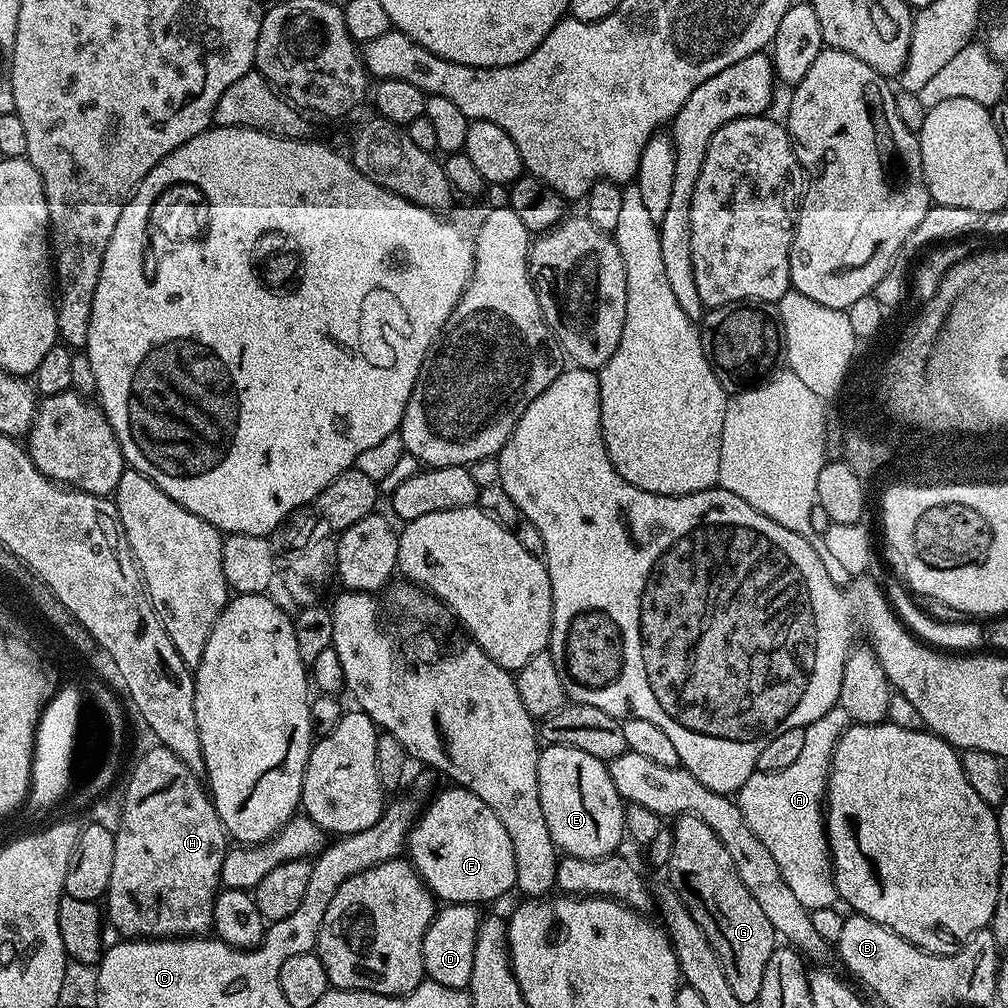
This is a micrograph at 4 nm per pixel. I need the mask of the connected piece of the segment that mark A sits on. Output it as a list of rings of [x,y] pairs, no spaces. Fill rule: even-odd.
[[[838,706],[831,708],[804,729],[806,742],[791,766],[777,772],[752,772],[738,793],[746,826],[750,826],[750,830],[754,830],[766,845],[766,850],[770,850],[794,898],[809,910],[831,908],[838,900],[832,877],[832,854],[828,851],[826,797],[834,750],[851,723],[853,721],[846,710]]]

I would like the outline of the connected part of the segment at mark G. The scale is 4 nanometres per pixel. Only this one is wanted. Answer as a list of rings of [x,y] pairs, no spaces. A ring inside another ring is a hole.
[[[683,815],[671,825],[671,830],[676,841],[666,869],[667,883],[682,898],[686,910],[694,914],[694,922],[706,930],[706,938],[710,938],[710,946],[714,946],[738,1002],[755,1005],[758,990],[762,990],[766,962],[770,962],[770,954],[778,946],[774,926],[770,926],[766,914],[754,902],[754,894],[738,878],[734,858],[730,858],[726,846],[722,846],[718,834],[702,818]]]

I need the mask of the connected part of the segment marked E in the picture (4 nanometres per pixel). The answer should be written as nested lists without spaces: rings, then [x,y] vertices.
[[[549,744],[541,747],[538,758],[538,794],[542,798],[542,815],[546,817],[546,830],[561,853],[577,856],[583,860],[597,860],[611,856],[617,851],[620,839],[625,839],[625,801],[620,799],[618,790],[608,773],[608,764],[586,754],[586,750],[574,750],[570,746]]]

